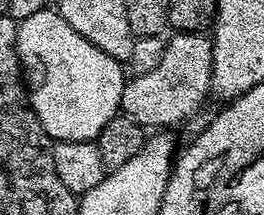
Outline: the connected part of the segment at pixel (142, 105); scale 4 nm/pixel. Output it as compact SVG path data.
M193 31L175 33L166 40L161 65L149 73L128 78L118 100L118 110L140 128L180 124L204 104L211 88L211 40Z

